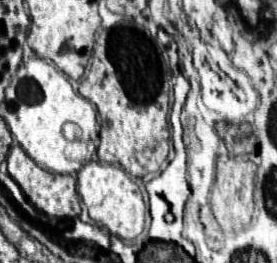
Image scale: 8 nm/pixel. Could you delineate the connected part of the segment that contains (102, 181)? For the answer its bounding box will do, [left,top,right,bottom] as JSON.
[77,162,145,240]

